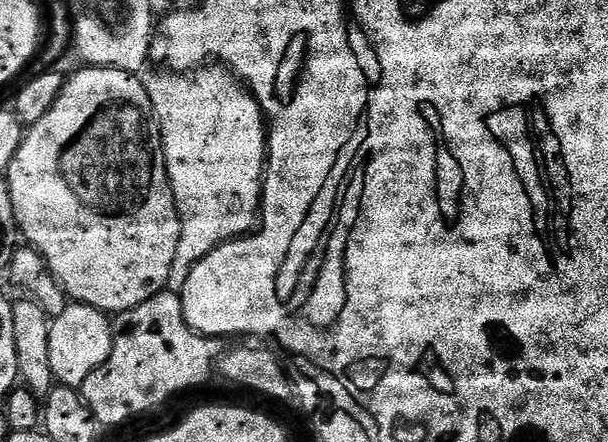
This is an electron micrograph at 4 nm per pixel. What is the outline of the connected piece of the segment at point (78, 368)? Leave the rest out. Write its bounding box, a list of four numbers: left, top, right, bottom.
[48,303,116,387]

